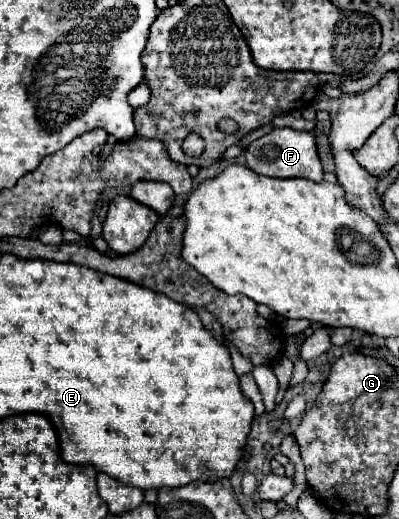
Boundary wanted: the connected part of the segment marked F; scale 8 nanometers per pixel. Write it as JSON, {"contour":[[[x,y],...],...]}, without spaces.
{"contour":[[[274,128],[270,134],[254,140],[246,148],[246,162],[256,174],[272,176],[272,178],[308,178],[320,182],[324,178],[324,170],[316,150],[316,138],[312,132],[298,132],[292,128]]]}

